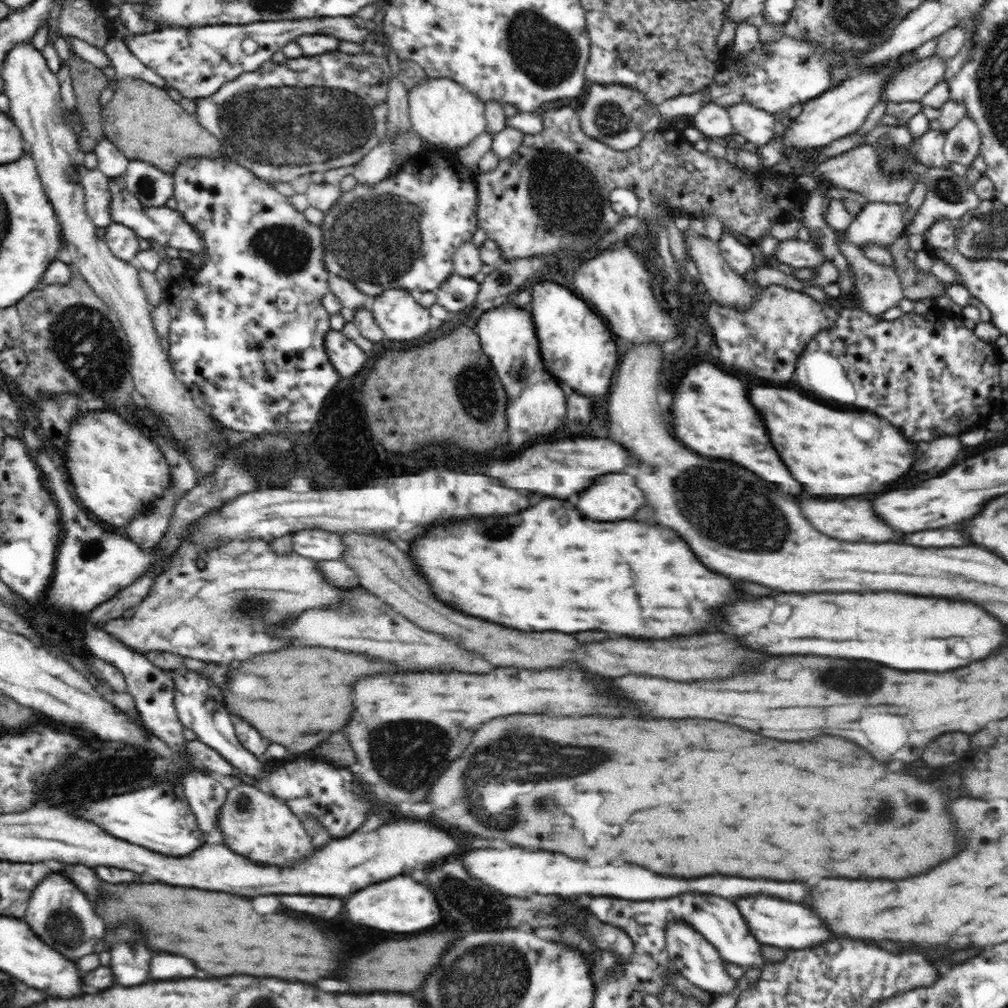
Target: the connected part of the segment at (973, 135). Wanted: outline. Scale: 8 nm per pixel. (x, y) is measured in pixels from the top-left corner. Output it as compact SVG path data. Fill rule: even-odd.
M964 116L956 126L948 130L945 137L943 151L948 164L962 164L970 173L974 158L981 154L982 137L977 124L969 116Z

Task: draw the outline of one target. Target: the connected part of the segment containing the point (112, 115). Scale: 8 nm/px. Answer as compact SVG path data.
M122 78L115 80L108 89L112 89L114 96L108 100L106 106L101 106L102 127L106 140L114 143L122 154L130 160L141 160L150 163L169 175L176 170L176 166L186 160L186 158L214 158L225 156L226 151L222 149L220 140L216 139L210 131L207 131L198 123L195 115L185 110L183 103L174 101L166 88L158 87L154 84L144 82L144 80L134 80L133 78Z

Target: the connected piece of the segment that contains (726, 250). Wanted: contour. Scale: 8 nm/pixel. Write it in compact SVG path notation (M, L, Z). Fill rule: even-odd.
M723 233L722 238L718 240L721 255L726 260L732 271L739 275L754 268L754 254L750 251L750 243L746 240L734 238L731 234Z

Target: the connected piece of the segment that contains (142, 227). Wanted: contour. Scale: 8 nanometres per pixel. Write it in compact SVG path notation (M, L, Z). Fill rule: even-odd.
M110 177L109 189L112 198L112 221L114 223L124 224L124 226L134 231L138 237L147 241L158 242L160 246L172 246L172 248L177 248L178 250L188 250L196 252L196 254L203 254L205 246L202 241L202 235L184 220L178 210L170 210L167 206L158 209L142 207L140 201L128 190L123 177Z

